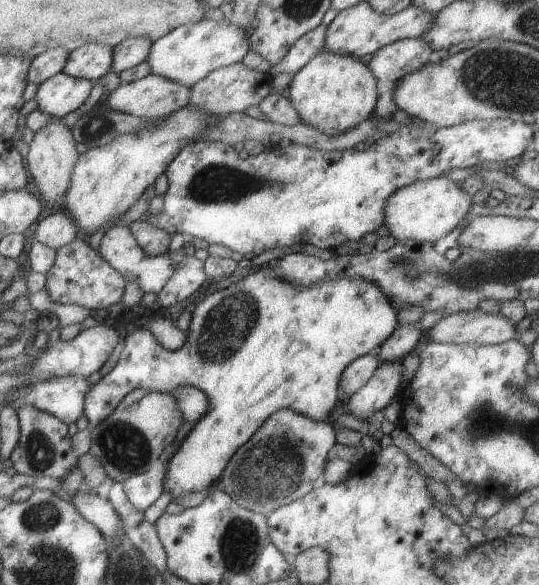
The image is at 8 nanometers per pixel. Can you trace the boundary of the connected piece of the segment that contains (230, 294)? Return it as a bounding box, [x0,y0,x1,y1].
[85,267,398,501]

